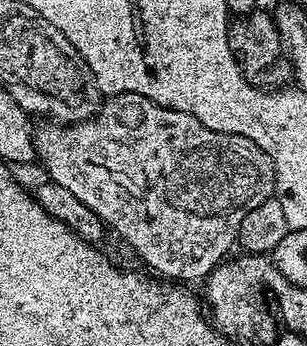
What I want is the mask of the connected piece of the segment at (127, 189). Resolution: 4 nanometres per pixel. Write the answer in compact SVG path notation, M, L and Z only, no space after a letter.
M126 92L120 96L104 99L99 111L90 120L83 120L80 124L60 126L51 122L46 126L48 128L36 127L34 129L35 154L38 163L40 165L43 163L44 170L51 175L48 176L50 183L65 186L65 190L70 190L74 196L81 198L81 202L85 202L85 206L89 206L89 210L93 210L93 214L97 214L110 231L112 228L152 268L148 268L152 273L171 282L202 281L206 278L217 265L223 263L225 257L230 253L227 251L231 247L233 249L236 247L241 218L245 218L245 214L249 214L249 210L261 206L261 202L272 199L275 195L275 167L269 154L265 154L265 150L261 150L261 146L257 146L257 142L249 142L249 138L245 138L241 134L225 134L217 130L209 130L209 126L197 122L197 118L161 106L141 94Z

